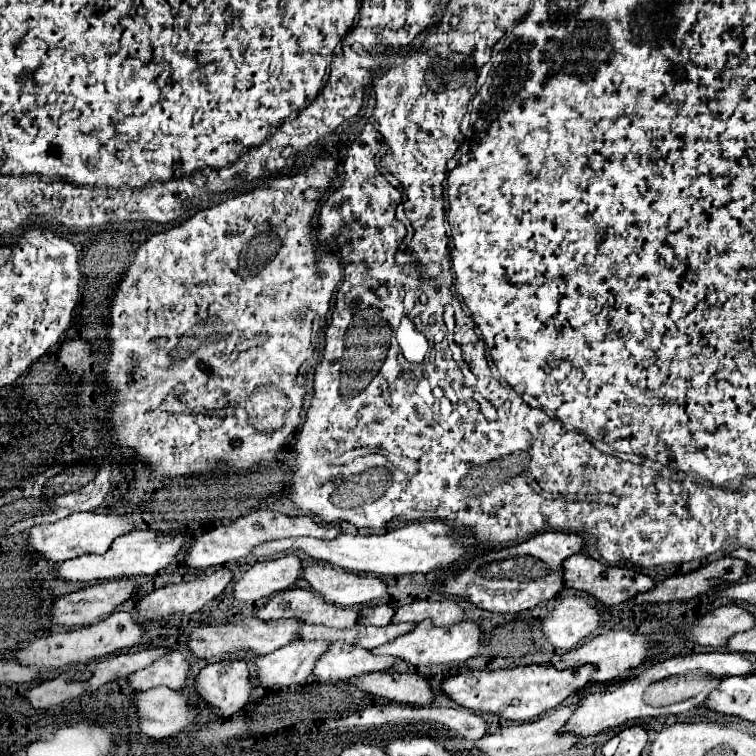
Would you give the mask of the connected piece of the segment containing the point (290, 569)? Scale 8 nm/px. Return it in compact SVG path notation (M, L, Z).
M294 554L256 562L236 580L234 598L248 604L270 598L276 592L288 590L298 580L300 570L302 562Z

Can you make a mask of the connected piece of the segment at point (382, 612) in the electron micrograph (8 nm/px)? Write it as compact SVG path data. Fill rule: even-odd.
M378 604L378 606L366 606L360 610L362 614L358 616L358 624L362 626L386 626L390 624L394 616L393 608L390 606L384 606L384 604Z

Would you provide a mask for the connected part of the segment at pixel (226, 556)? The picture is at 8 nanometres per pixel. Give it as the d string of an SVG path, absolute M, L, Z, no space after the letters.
M258 510L258 512L250 512L242 518L238 518L232 524L226 526L218 526L206 534L202 534L200 538L194 540L194 544L190 546L186 558L184 558L184 566L192 568L192 570L204 570L210 566L222 566L228 564L230 560L240 560L244 556L250 554L250 550L262 542L270 542L276 538L290 538L290 536L312 536L312 538L322 538L322 540L330 540L338 536L338 530L332 524L316 524L312 518L302 516L302 518L288 518L280 512L272 512L272 510Z

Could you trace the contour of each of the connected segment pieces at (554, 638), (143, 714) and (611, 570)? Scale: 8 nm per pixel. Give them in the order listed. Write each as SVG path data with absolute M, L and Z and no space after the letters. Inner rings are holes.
M566 596L542 620L544 638L558 650L570 650L598 628L598 612L582 596Z
M156 686L146 692L130 694L130 700L140 718L140 732L160 740L182 732L194 718L194 710L178 690Z
M574 554L574 556L566 558L566 562L562 564L562 572L564 572L562 582L564 582L566 588L588 592L598 602L608 604L608 606L626 602L632 596L636 596L638 592L646 592L646 590L654 588L654 580L650 576L644 576L640 572L634 572L634 570L622 568L622 566L606 566L606 564L602 564L602 562L594 560L594 558L584 556L584 554Z

